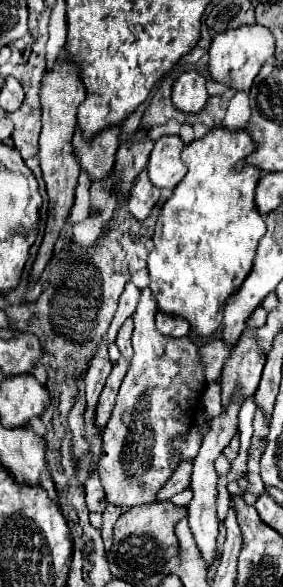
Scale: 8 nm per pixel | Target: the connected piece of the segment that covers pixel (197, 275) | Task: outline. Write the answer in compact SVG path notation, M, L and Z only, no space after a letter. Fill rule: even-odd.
M220 127L220 129L212 129L208 131L202 139L194 139L192 143L188 143L182 151L182 161L186 163L188 167L188 173L186 177L178 183L178 187L174 189L174 195L162 205L160 209L160 217L156 221L156 229L154 229L154 249L150 251L148 255L148 271L150 271L150 289L152 289L152 295L158 303L158 309L162 313L168 313L168 315L176 315L176 317L184 317L188 323L190 323L190 333L198 335L198 337L208 337L212 335L218 327L220 327L220 315L222 315L222 309L226 305L226 301L240 289L240 285L244 283L244 277L248 277L248 271L252 271L252 261L256 257L256 249L258 249L258 241L260 237L266 233L266 223L262 219L262 215L258 213L256 209L256 203L254 203L254 187L260 179L260 171L256 167L250 167L250 165L240 165L240 161L252 153L254 149L254 143L250 139L250 135L246 131L240 131L240 133L234 133L226 127Z

